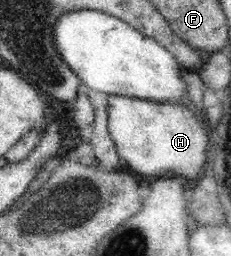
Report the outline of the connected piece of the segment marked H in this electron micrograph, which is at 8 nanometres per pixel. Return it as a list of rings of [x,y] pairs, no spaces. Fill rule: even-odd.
[[[114,96],[109,97],[108,101],[108,129],[112,139],[115,141],[118,155],[121,158],[124,158],[127,161],[127,164],[131,166],[131,168],[140,174],[141,176],[147,179],[147,182],[151,182],[155,179],[160,178],[173,178],[179,177],[179,179],[183,179],[183,184],[188,185],[188,189],[190,189],[189,184],[197,182],[202,177],[202,172],[206,170],[206,160],[207,160],[207,131],[206,124],[204,124],[200,118],[197,118],[197,115],[191,108],[183,107],[181,105],[161,105],[159,103],[151,103],[151,101],[145,101],[143,99],[133,99],[131,97],[123,97],[123,96]]]

